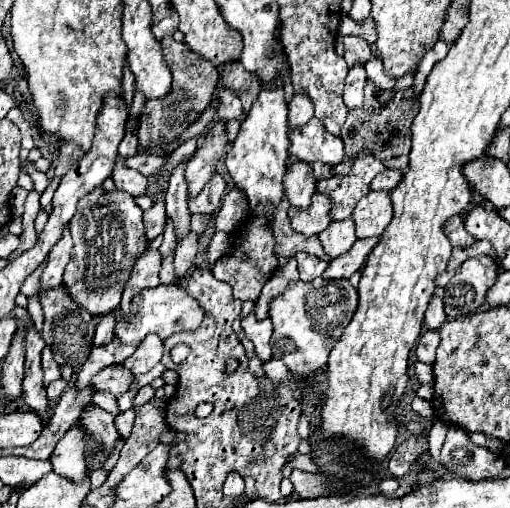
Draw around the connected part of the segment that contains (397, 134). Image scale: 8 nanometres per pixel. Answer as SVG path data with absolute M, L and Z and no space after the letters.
M371 81L365 85L365 103L361 109L351 109L349 117L341 129L341 139L345 143L345 161L355 161L359 149L371 149L375 157L391 169L407 169L409 149L411 149L411 123L419 113L419 97L413 89L407 91L385 91Z

